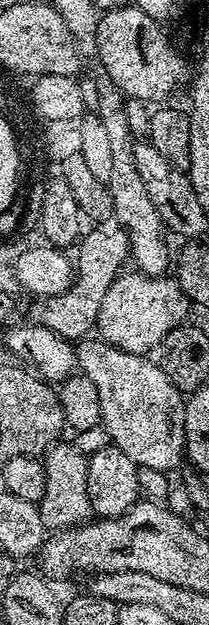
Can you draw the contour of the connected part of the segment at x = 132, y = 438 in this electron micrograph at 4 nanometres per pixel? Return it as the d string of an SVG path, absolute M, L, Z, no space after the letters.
M95 336L80 339L75 345L76 367L87 379L96 385L100 397L101 424L109 432L112 445L121 448L121 452L138 467L153 468L157 471L171 472L185 456L184 408L186 406L182 391L169 380L158 363L146 355L127 353L109 345Z

